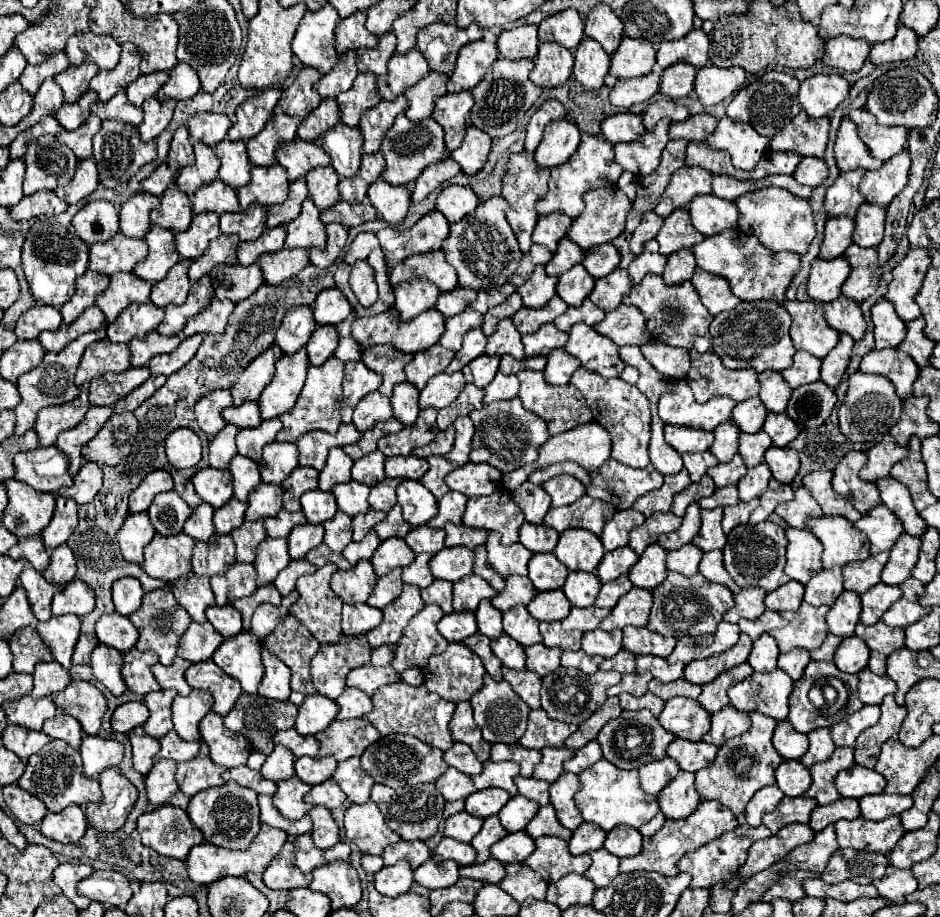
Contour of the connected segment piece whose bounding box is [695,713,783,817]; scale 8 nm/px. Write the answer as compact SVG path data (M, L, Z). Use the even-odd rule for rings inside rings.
M749 713L749 717L753 721L751 731L747 731L741 737L735 737L735 739L727 741L727 745L723 745L719 749L717 759L713 761L713 765L707 767L707 769L701 769L699 773L695 773L695 777L697 777L695 787L697 787L697 793L699 793L701 801L715 799L715 801L723 803L725 807L729 807L735 817L739 817L739 815L745 813L747 801L761 787L775 783L775 777L773 777L775 775L775 769L783 761L779 757L779 753L775 753L775 747L771 745L771 737L773 737L773 731L777 727L777 721L771 719L771 717L765 717L761 713ZM739 755L747 755L751 759L747 771L737 771L735 769L735 757L739 757Z

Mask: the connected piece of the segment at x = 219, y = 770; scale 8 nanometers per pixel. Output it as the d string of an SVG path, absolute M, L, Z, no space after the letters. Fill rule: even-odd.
M201 741L201 749L199 755L195 759L189 761L181 761L177 765L177 783L179 789L193 797L199 791L211 789L211 787L221 787L223 781L223 767L215 765L209 757L209 749L205 745L205 741Z

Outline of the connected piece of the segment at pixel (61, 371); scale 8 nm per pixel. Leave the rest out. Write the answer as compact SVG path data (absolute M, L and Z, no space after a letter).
M101 329L99 333L87 333L83 337L79 337L79 341L75 341L75 345L67 345L67 349L59 351L59 353L45 353L43 361L31 369L29 373L23 373L23 377L19 377L17 381L17 389L21 393L21 403L15 407L15 415L17 415L17 425L15 425L15 435L25 435L25 431L33 429L35 427L35 421L37 421L37 413L47 407L47 405L63 405L63 403L69 403L73 401L77 395L79 395L79 389L75 387L73 383L73 377L75 377L75 369L81 361L81 355L85 351L85 347L89 343L93 343L95 339L103 339L107 337L105 335L105 329Z

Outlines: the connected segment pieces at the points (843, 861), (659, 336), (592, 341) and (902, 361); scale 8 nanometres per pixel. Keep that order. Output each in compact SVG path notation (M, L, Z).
M837 849L831 857L829 865L821 873L825 883L841 883L841 881L857 881L859 885L871 885L875 879L885 875L887 857L871 851L855 851L855 849Z
M647 275L639 285L631 287L623 303L635 305L641 309L641 313L647 319L647 329L653 333L657 341L663 341L673 347L697 349L699 353L711 349L711 335L709 335L711 313L699 301L699 295L695 293L695 287L691 285L691 281L683 281L679 285L667 285L663 283L661 275Z
M575 323L571 327L565 351L577 357L581 367L603 377L619 377L625 367L619 357L619 347L585 323Z
M897 347L871 351L861 359L859 371L863 373L879 373L885 375L897 389L897 395L905 401L913 395L913 383L919 375L917 363Z

